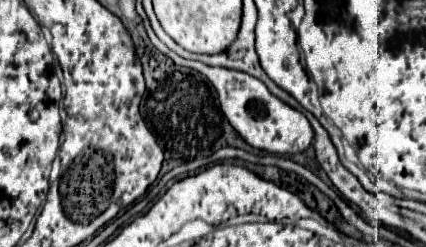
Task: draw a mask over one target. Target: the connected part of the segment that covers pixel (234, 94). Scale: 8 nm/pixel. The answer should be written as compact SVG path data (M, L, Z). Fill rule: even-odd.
M166 51L166 55L176 65L184 65L194 71L200 71L202 75L208 77L208 81L212 81L212 85L218 91L218 101L220 101L222 113L226 115L228 123L238 131L238 135L250 147L262 149L268 153L276 153L276 155L294 155L294 153L306 151L312 145L314 131L312 131L312 125L308 123L308 119L300 111L292 109L290 105L286 105L284 101L274 97L260 79L256 79L248 73L242 73L242 71L234 71L234 69L210 67L200 61L186 61L172 51Z

